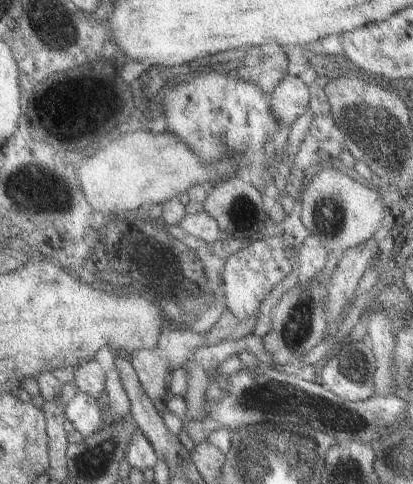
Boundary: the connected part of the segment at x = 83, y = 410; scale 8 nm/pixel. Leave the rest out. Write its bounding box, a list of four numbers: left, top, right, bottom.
[64,391,104,438]

